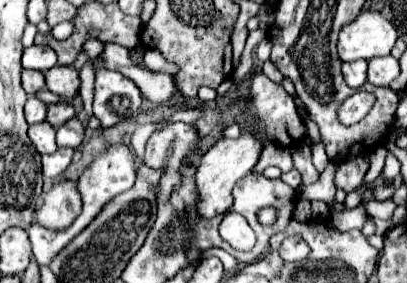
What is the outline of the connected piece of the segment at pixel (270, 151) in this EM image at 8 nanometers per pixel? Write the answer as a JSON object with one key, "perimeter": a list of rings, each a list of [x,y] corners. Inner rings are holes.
{"perimeter":[[[264,145],[264,151],[262,151],[258,163],[254,165],[254,171],[256,173],[262,173],[268,165],[276,165],[282,171],[290,171],[294,167],[290,149],[288,147],[282,147],[282,145]]]}

